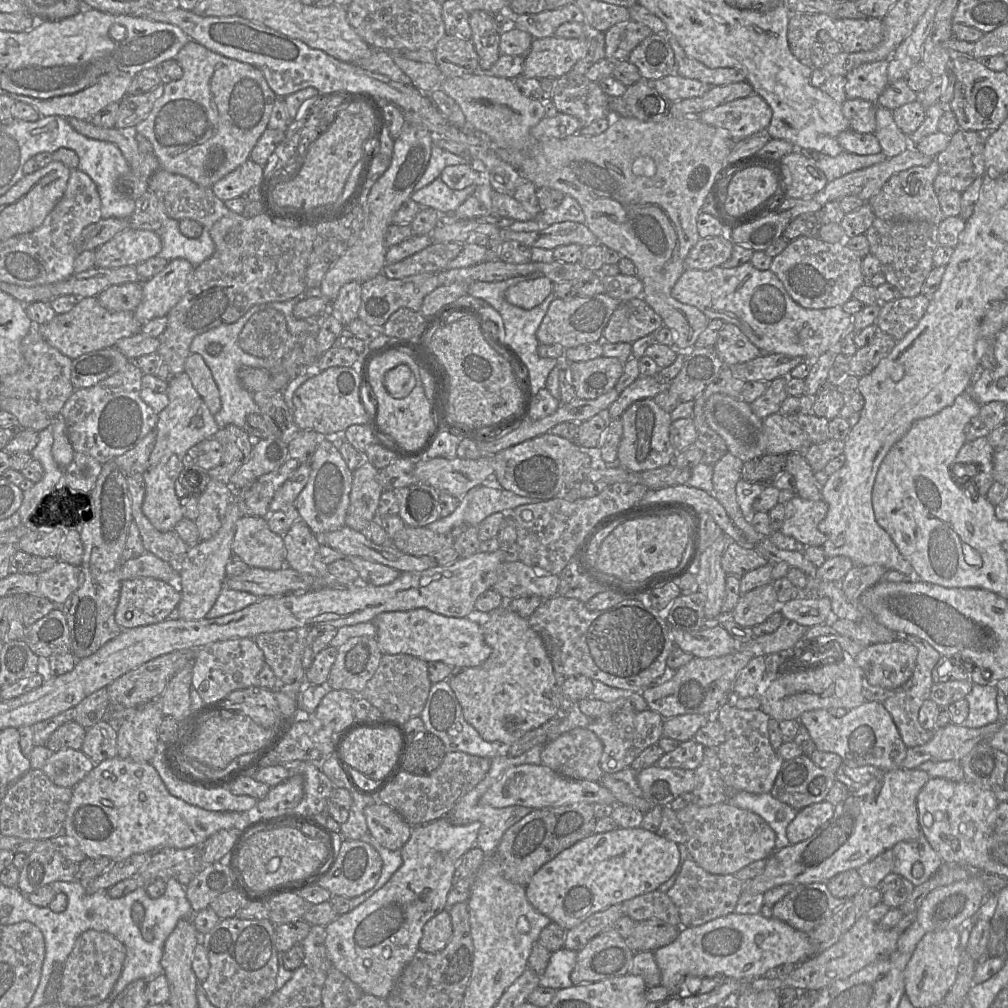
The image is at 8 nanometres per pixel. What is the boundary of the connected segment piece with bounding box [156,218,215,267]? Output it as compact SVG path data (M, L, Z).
M168 218L156 233L162 242L162 250L156 256L168 261L183 258L197 267L210 258L215 251L215 245L208 230L203 229L199 238L187 238L180 232L179 221L175 219Z

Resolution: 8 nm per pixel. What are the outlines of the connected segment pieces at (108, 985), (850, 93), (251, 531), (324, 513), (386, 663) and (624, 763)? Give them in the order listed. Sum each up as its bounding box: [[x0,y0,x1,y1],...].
[[59,929,125,1007],[846,60,888,104],[232,514,286,570],[295,437,352,534],[361,654,432,723],[588,708,663,774]]

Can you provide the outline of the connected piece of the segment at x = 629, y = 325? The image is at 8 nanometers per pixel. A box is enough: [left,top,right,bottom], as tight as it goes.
[599,297,663,343]

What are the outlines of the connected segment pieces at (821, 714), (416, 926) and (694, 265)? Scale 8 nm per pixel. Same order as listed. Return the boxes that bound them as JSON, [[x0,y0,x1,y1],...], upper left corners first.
[[798,701,907,772],[325,818,480,999],[685,234,734,270]]

